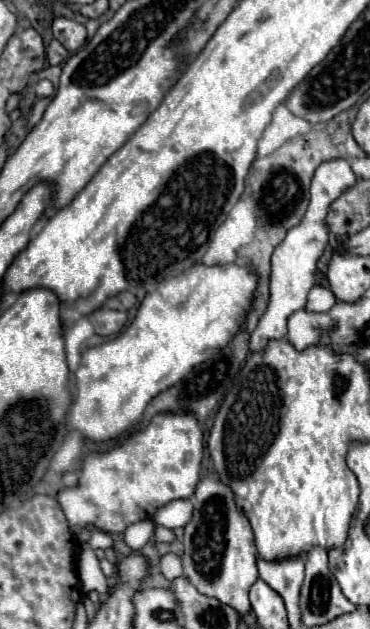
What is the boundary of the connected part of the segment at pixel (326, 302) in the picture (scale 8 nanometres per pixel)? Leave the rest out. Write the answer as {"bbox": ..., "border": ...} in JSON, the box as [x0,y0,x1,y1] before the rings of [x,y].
{"bbox":[306,284,336,312],"border":[[[316,284],[316,286],[310,290],[310,294],[308,294],[306,310],[308,310],[308,312],[328,312],[334,304],[336,304],[334,294],[332,294],[328,288]]]}

